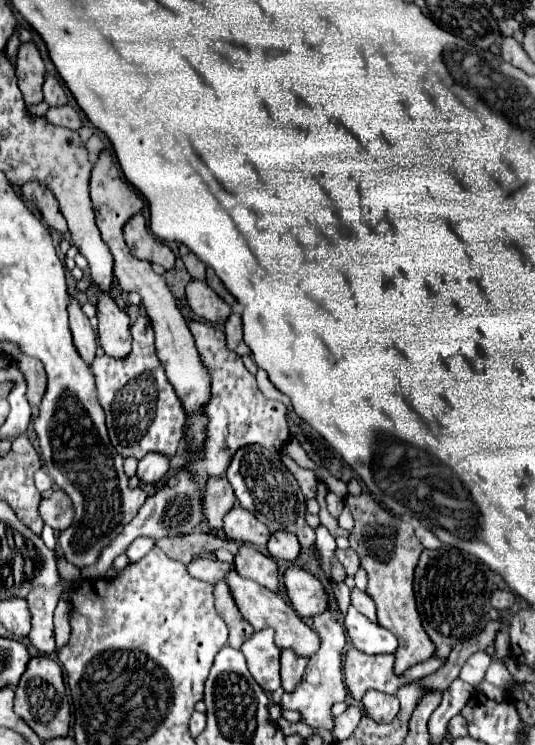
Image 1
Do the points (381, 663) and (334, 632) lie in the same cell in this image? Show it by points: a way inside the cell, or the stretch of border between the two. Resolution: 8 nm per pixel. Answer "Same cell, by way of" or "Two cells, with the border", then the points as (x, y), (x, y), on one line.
Two cells, with the border (349, 646), (347, 646), (347, 648), (345, 648), (345, 652), (343, 652), (342, 665), (344, 672), (344, 683), (348, 688), (349, 698)

